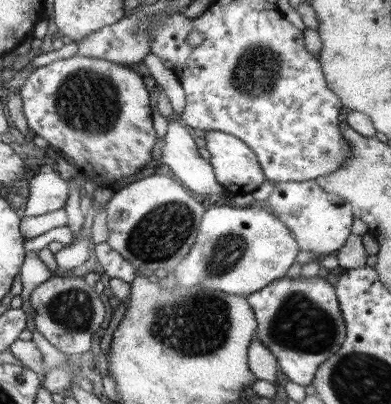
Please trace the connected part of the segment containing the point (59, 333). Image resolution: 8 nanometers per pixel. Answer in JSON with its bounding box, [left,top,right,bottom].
[29,273,104,358]

